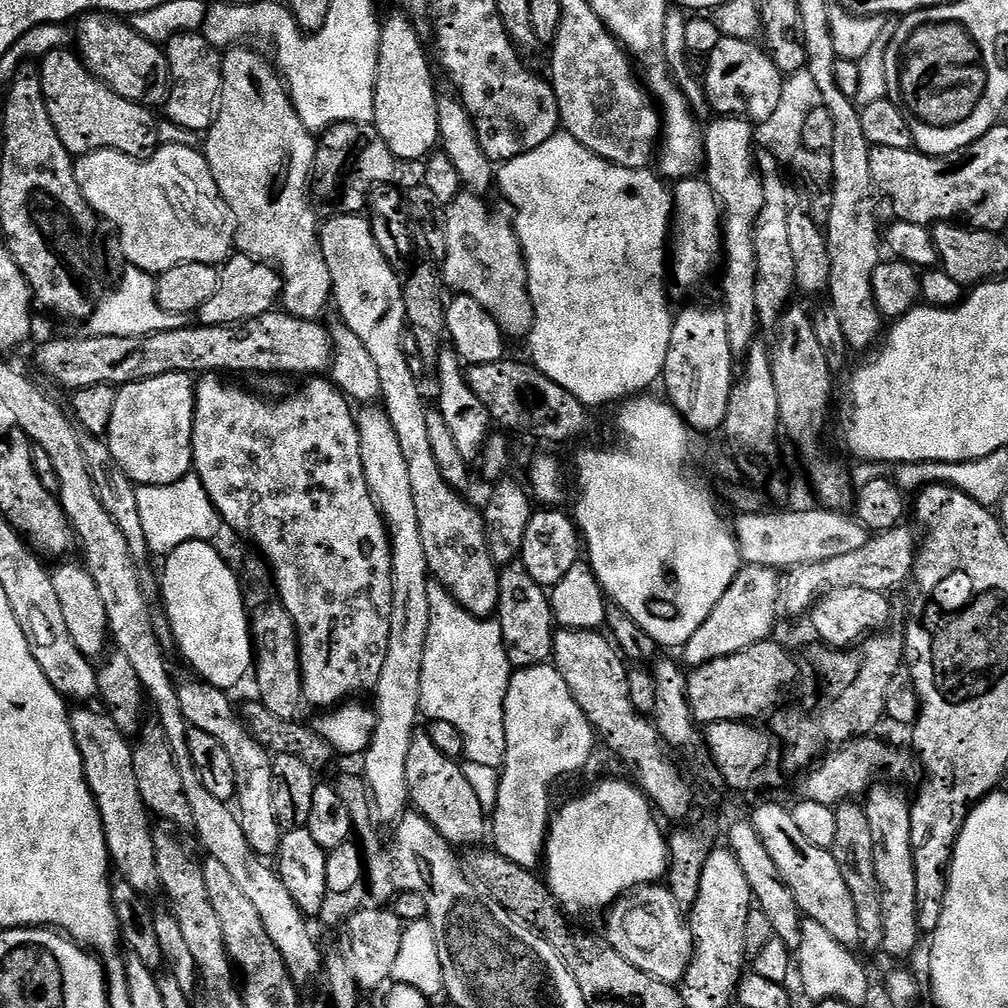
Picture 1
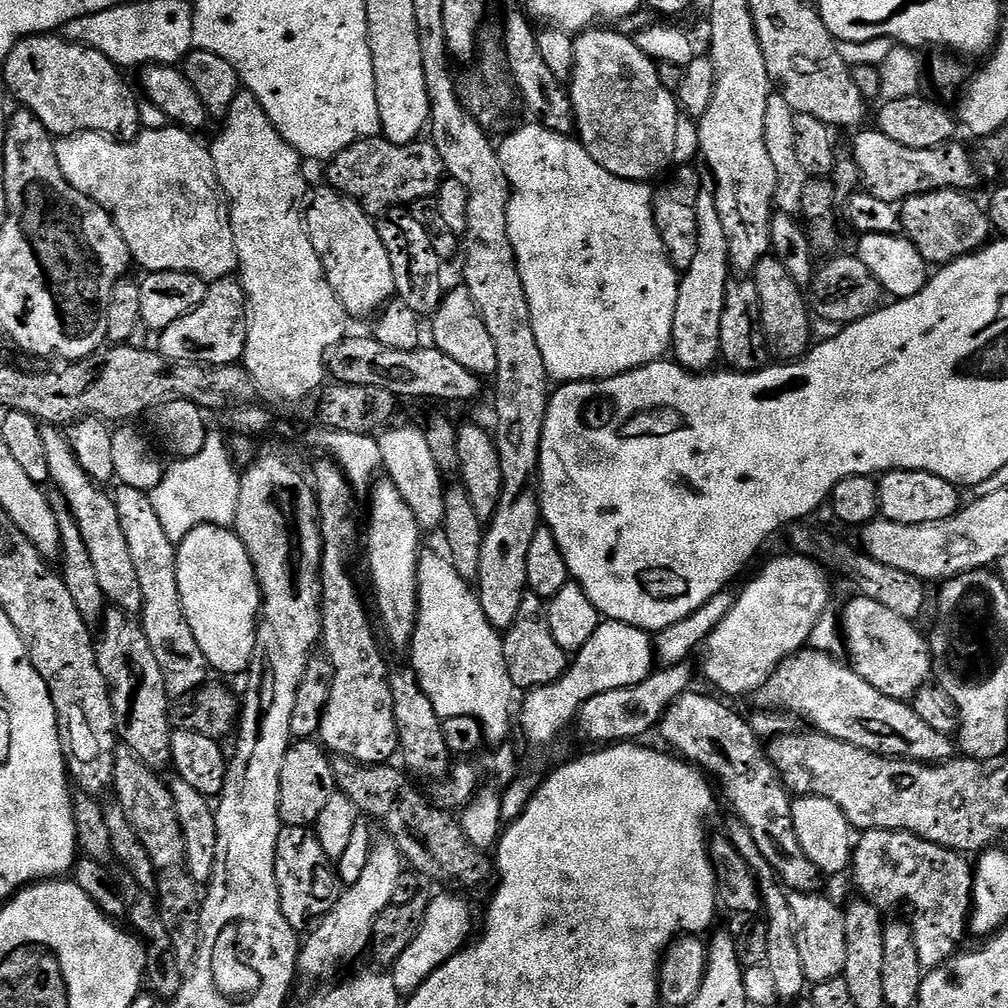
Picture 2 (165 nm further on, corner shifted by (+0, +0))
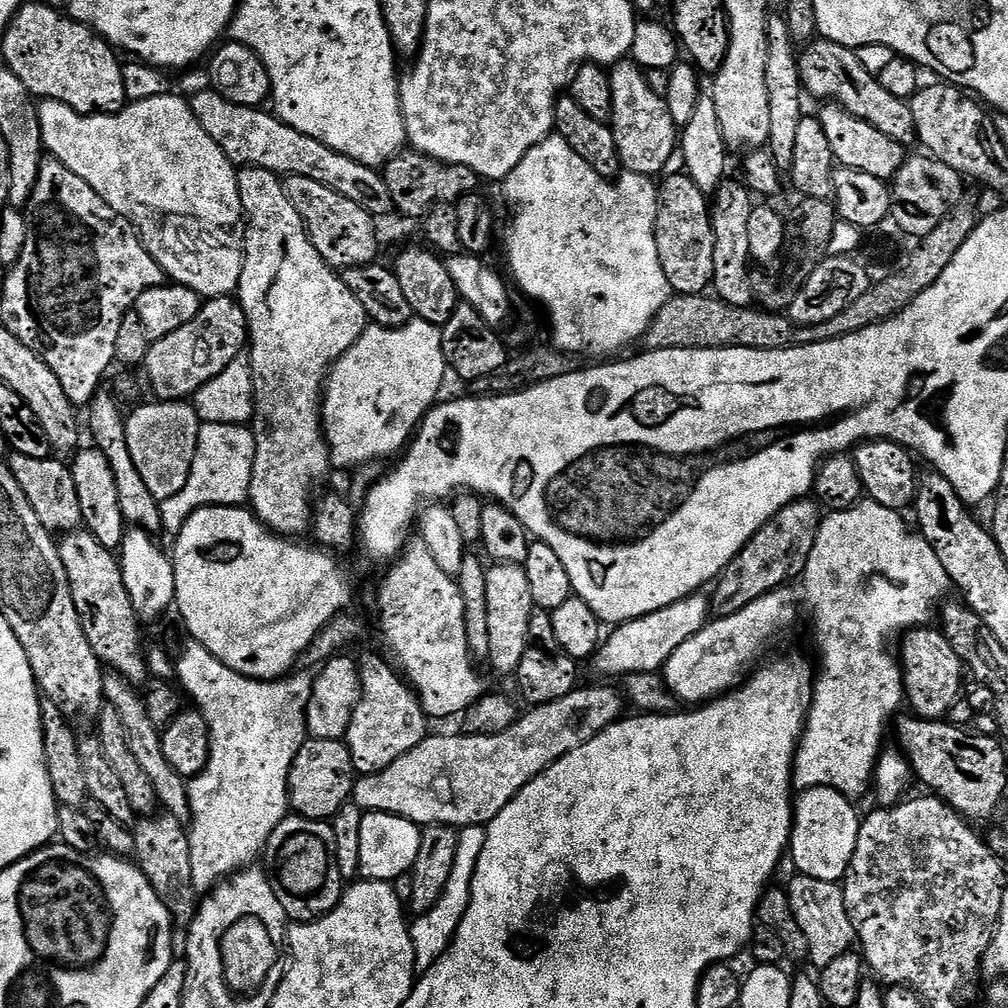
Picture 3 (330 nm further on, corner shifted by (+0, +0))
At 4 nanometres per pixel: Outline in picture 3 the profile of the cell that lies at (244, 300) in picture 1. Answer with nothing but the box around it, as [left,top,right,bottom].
[144,295,248,401]

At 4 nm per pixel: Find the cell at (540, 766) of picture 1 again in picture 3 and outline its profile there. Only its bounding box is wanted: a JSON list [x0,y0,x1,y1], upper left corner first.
[590,594,710,678]

